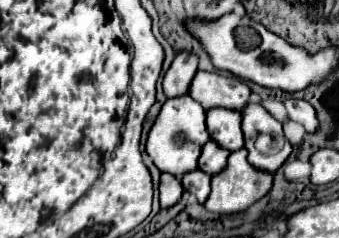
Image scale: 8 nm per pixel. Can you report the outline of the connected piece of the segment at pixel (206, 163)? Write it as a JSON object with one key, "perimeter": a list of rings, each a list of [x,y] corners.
{"perimeter":[[[208,141],[204,147],[202,147],[202,155],[200,155],[200,161],[198,161],[198,167],[208,173],[208,175],[216,175],[220,173],[226,163],[228,163],[228,151],[224,151],[220,145],[216,145],[214,141]]]}

